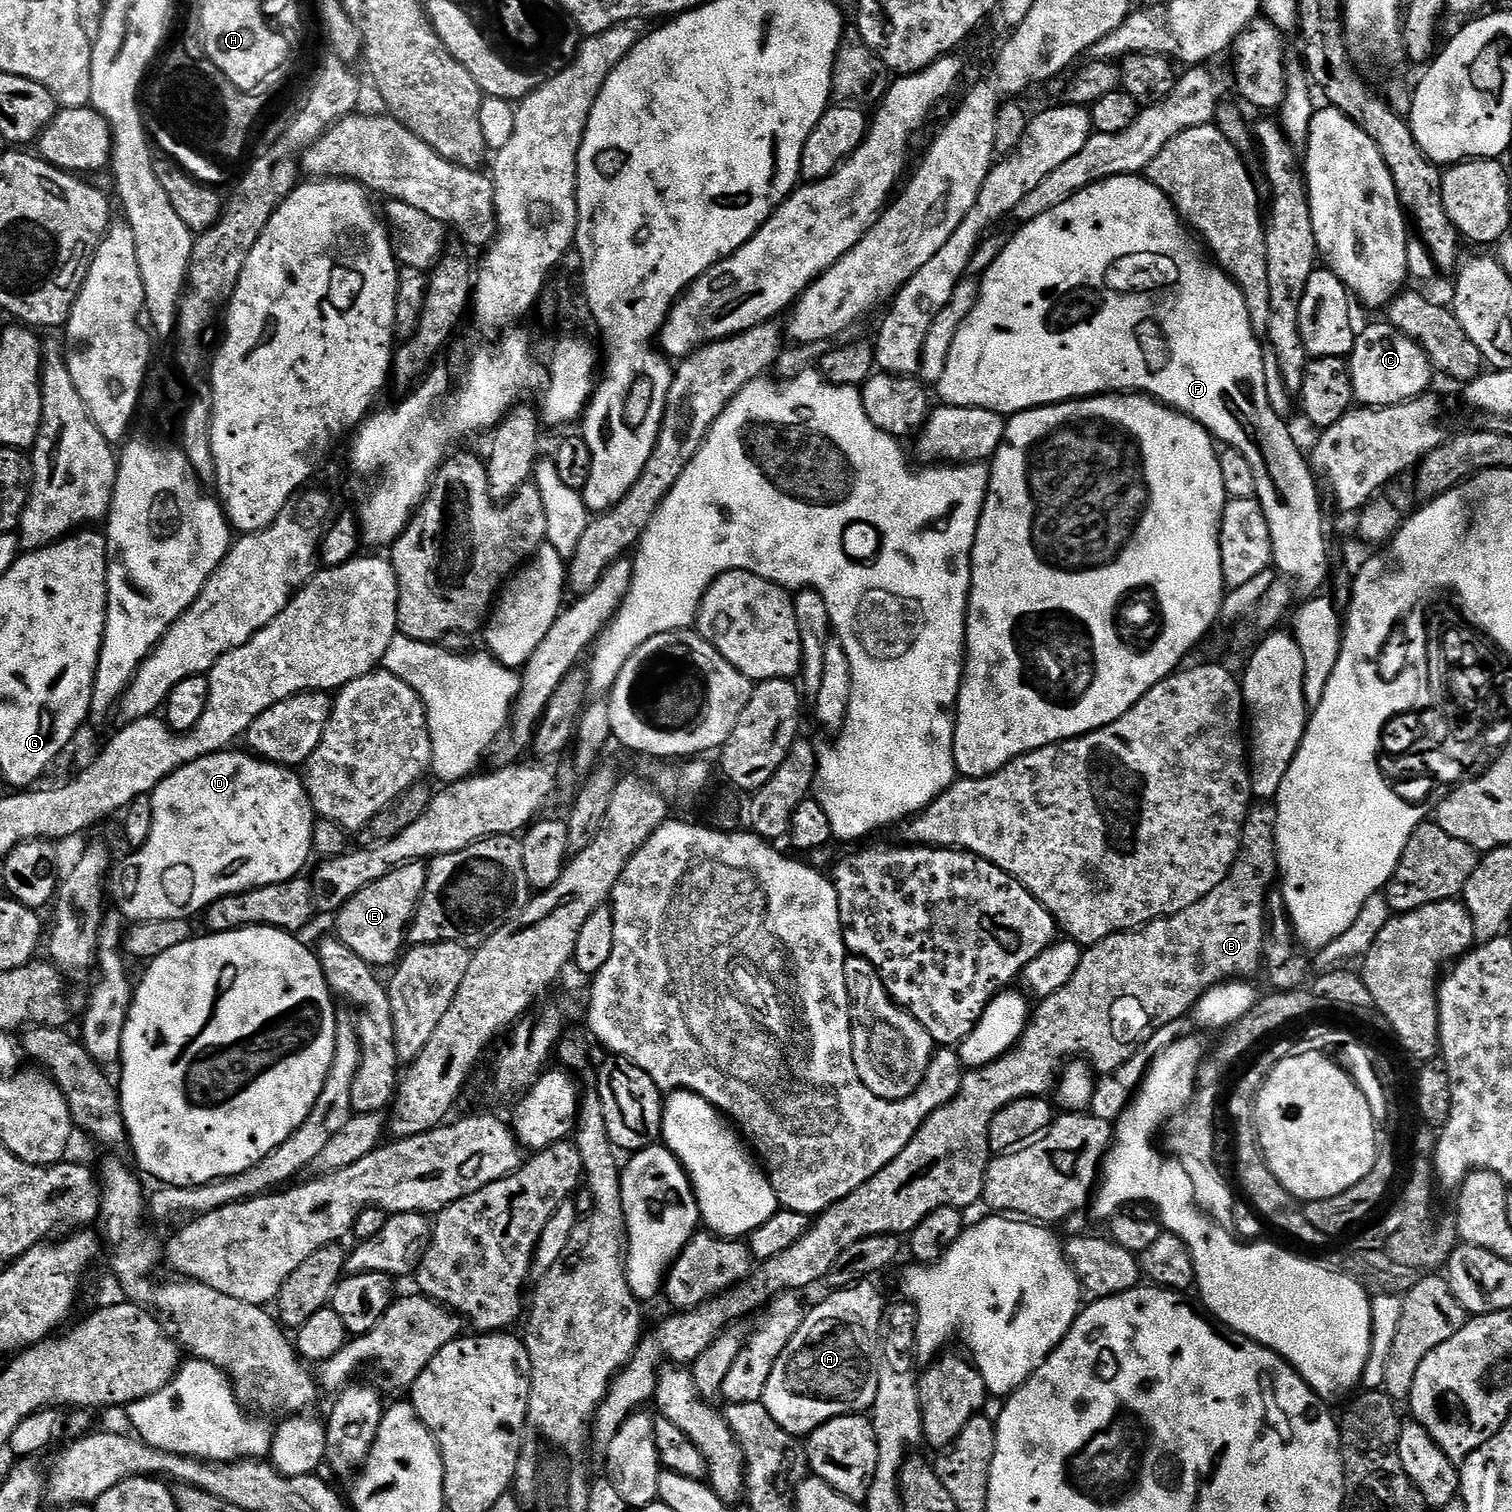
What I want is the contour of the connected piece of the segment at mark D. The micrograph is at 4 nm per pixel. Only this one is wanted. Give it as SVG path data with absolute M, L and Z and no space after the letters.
M225 750L223 752L216 752L213 756L203 756L198 758L194 762L190 762L186 766L182 766L178 770L174 770L174 774L170 774L166 779L150 793L150 799L152 802L152 825L150 826L150 832L148 834L148 841L144 843L138 850L129 851L128 857L121 862L120 865L113 867L110 872L110 900L116 903L116 908L122 915L128 919L128 922L143 922L146 920L183 920L185 918L192 918L196 915L203 913L205 908L209 908L213 902L223 896L229 896L235 892L249 892L251 888L261 888L262 886L270 886L271 884L281 884L287 880L297 879L301 875L300 872L304 868L304 863L307 862L308 856L313 855L312 851L312 825L314 823L314 813L312 811L311 803L308 799L308 791L304 789L304 781L293 769L284 767L283 764L269 764L267 760L262 760L258 756L253 756L247 751L241 750L241 752L232 752L236 750Z

